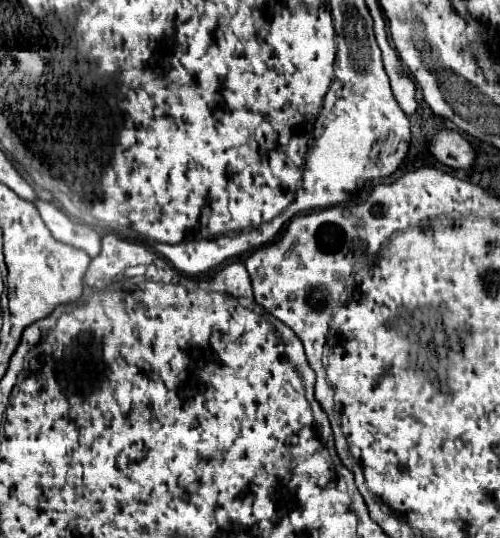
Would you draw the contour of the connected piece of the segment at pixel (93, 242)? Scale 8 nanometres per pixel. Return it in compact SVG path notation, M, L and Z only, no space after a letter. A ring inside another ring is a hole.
M36 199L34 205L36 205L36 209L38 209L38 213L40 213L42 221L44 221L44 225L50 229L50 233L58 241L62 241L66 245L72 245L76 249L82 249L90 257L96 257L100 253L100 235L92 227L72 221L64 211L60 211L50 201Z

